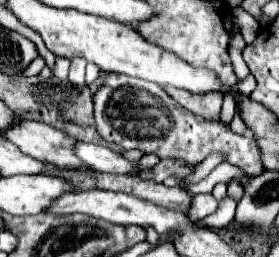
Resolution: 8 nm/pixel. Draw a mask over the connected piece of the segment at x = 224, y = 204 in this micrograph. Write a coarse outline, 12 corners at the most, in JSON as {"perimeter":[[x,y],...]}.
{"perimeter":[[229,196],[219,202],[215,214],[197,224],[225,228],[235,218],[237,202]]}

